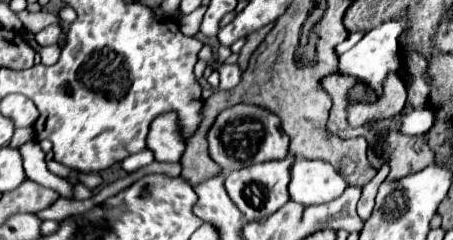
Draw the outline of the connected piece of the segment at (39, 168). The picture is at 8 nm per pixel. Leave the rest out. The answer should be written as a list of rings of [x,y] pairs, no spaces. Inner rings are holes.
[[[30,140],[26,144],[20,146],[20,154],[24,160],[24,170],[26,176],[32,178],[34,182],[48,186],[52,190],[56,190],[62,198],[74,198],[74,186],[68,180],[62,180],[58,176],[54,176],[48,168],[46,168],[46,160],[44,160],[44,152],[40,150],[36,140]]]

